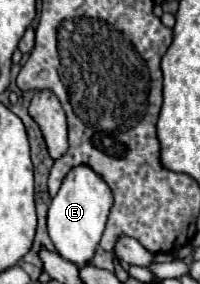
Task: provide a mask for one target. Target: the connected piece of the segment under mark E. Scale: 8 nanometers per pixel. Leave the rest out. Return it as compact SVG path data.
M77 166L73 168L63 184L59 194L53 198L49 212L47 212L47 230L49 238L65 260L73 264L87 264L95 256L95 248L99 246L99 240L103 236L109 210L113 206L113 196L105 180L95 174L89 166Z

